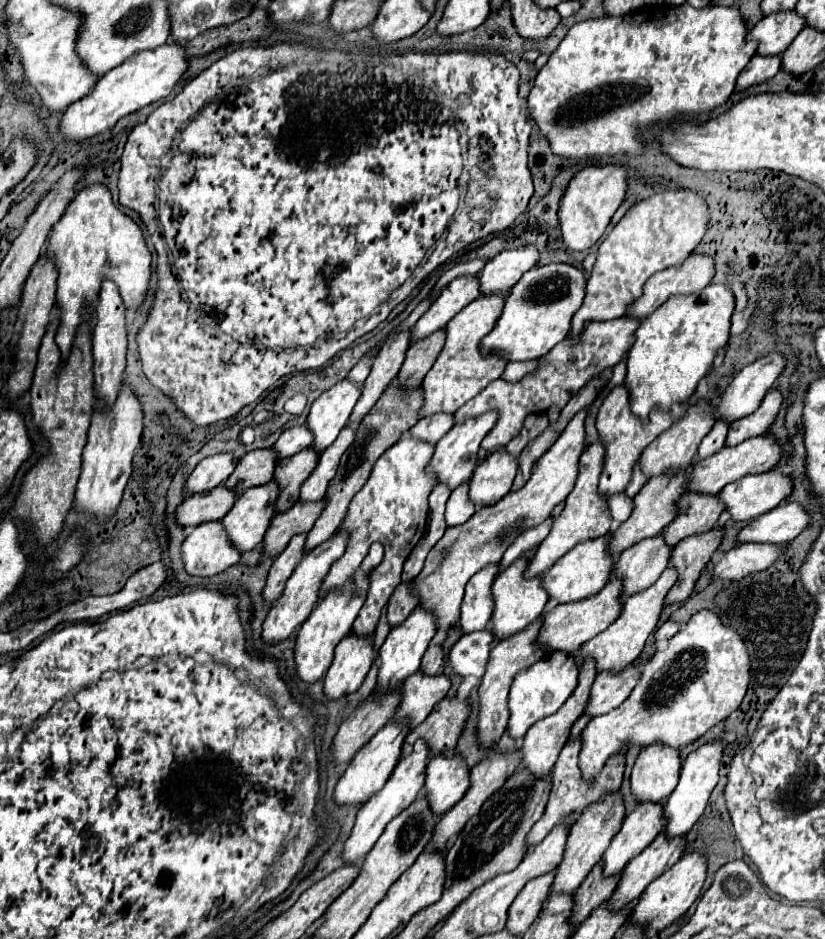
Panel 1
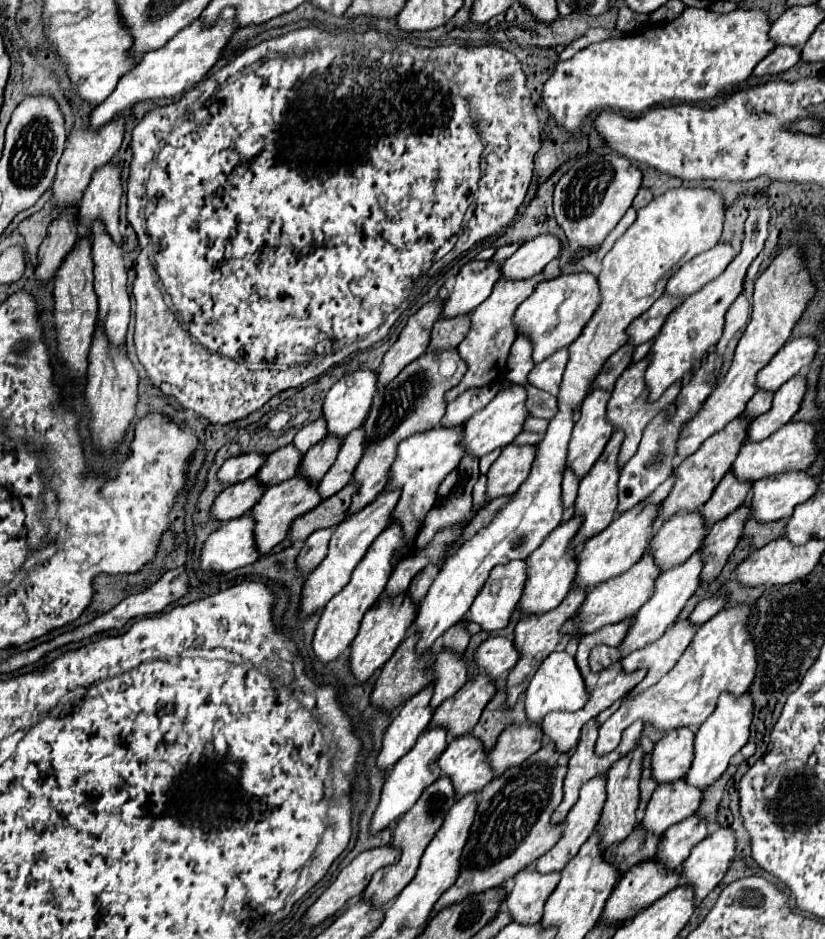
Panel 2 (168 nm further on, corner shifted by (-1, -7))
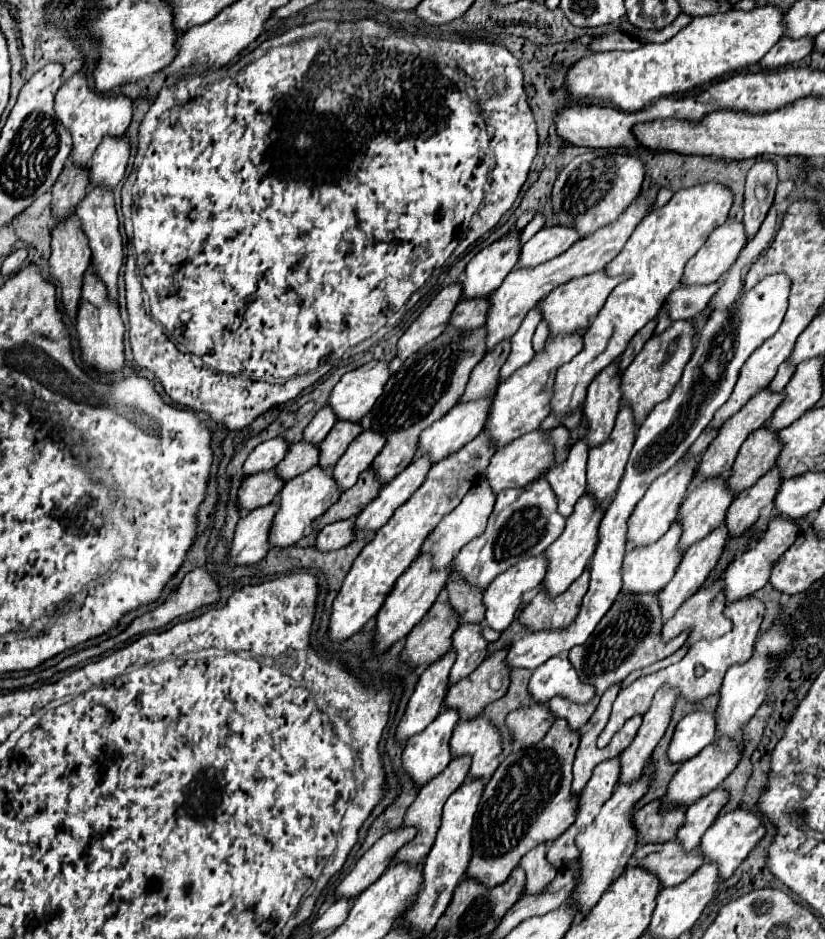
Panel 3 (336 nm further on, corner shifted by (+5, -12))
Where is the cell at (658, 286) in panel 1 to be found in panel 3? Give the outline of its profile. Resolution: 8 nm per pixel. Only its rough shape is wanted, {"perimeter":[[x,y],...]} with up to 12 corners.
{"perimeter":[[743,222],[717,226],[683,284],[713,284],[747,244]]}

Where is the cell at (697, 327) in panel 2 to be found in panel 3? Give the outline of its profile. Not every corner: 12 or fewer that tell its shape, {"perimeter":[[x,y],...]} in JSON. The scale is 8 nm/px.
{"perimeter":[[757,162],[747,172],[743,222],[749,238],[773,204],[777,168]]}

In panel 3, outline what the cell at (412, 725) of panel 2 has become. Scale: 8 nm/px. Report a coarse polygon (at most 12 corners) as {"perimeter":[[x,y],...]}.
{"perimeter":[[455,650],[425,668],[397,728],[419,734],[443,710]]}

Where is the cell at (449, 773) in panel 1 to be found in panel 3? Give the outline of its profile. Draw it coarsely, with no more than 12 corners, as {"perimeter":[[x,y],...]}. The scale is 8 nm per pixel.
{"perimeter":[[483,714],[463,718],[451,738],[453,756],[473,756],[473,778],[499,766],[501,732]]}

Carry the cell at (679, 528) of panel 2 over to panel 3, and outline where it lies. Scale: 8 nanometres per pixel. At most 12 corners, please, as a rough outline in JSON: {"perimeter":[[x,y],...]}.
{"perimeter":[[727,478],[699,482],[681,506],[687,550],[725,522]]}

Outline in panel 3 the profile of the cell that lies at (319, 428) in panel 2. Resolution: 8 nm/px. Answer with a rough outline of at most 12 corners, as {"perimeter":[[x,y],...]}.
{"perimeter":[[323,406],[307,424],[303,440],[321,444],[335,426],[331,406]]}

